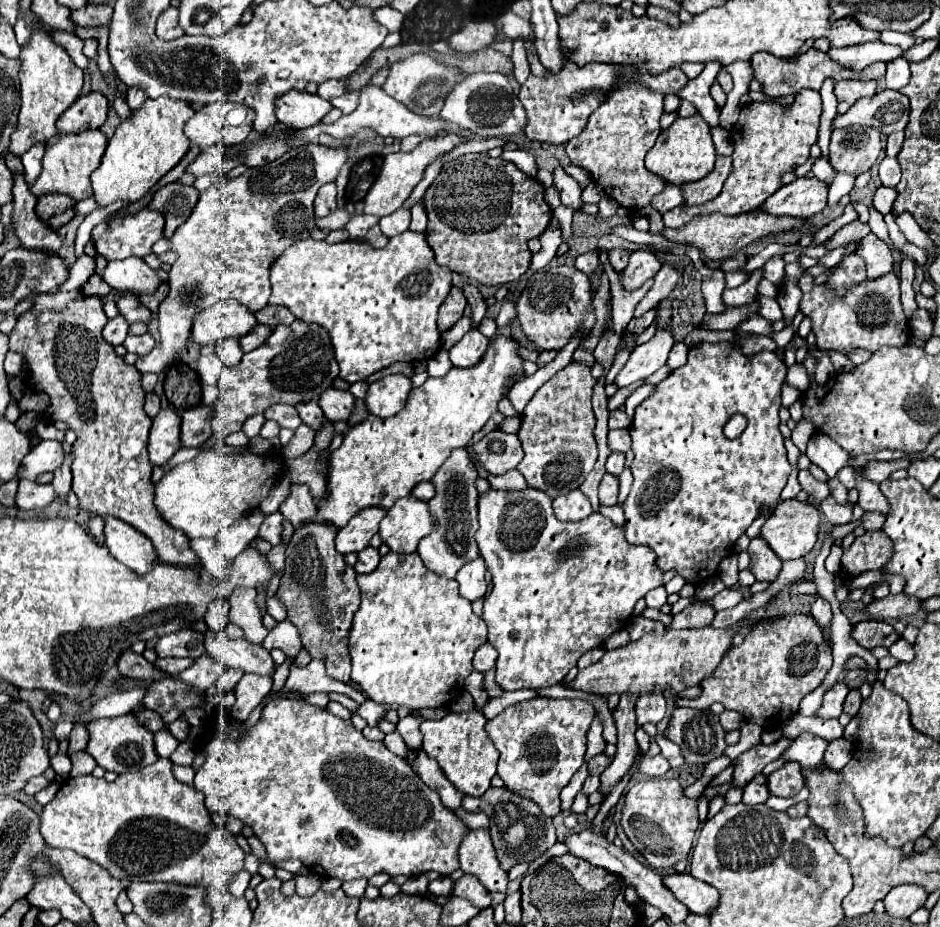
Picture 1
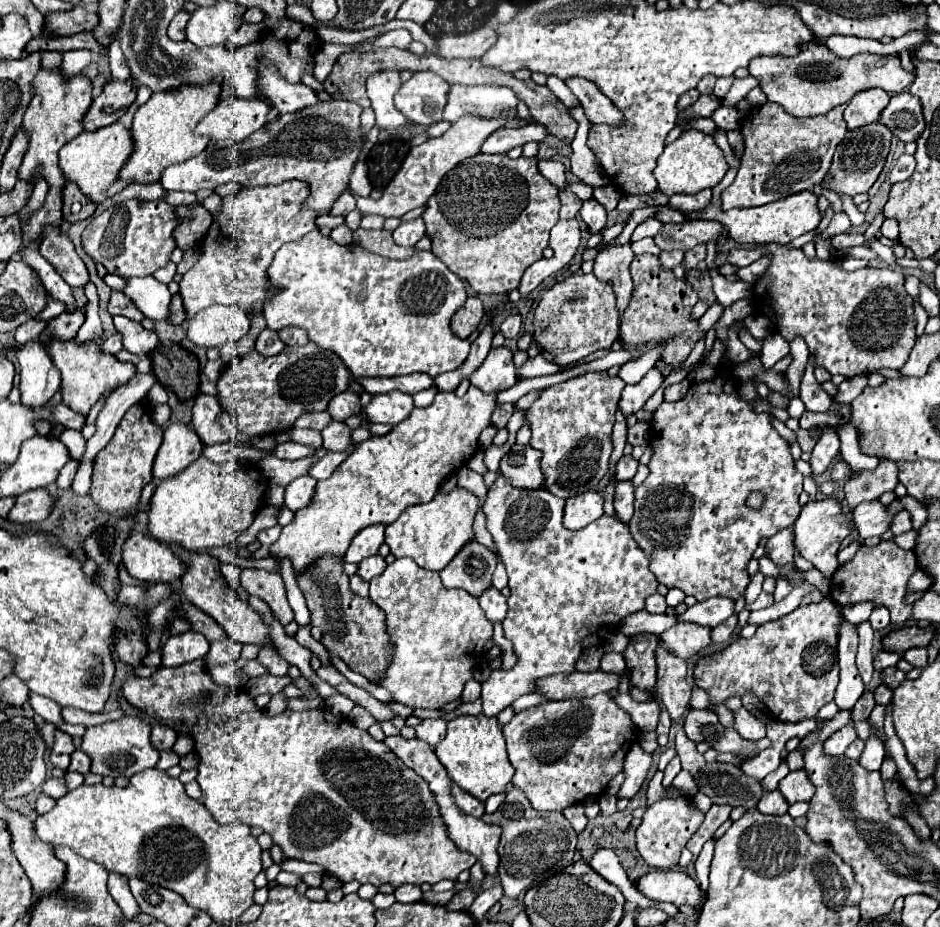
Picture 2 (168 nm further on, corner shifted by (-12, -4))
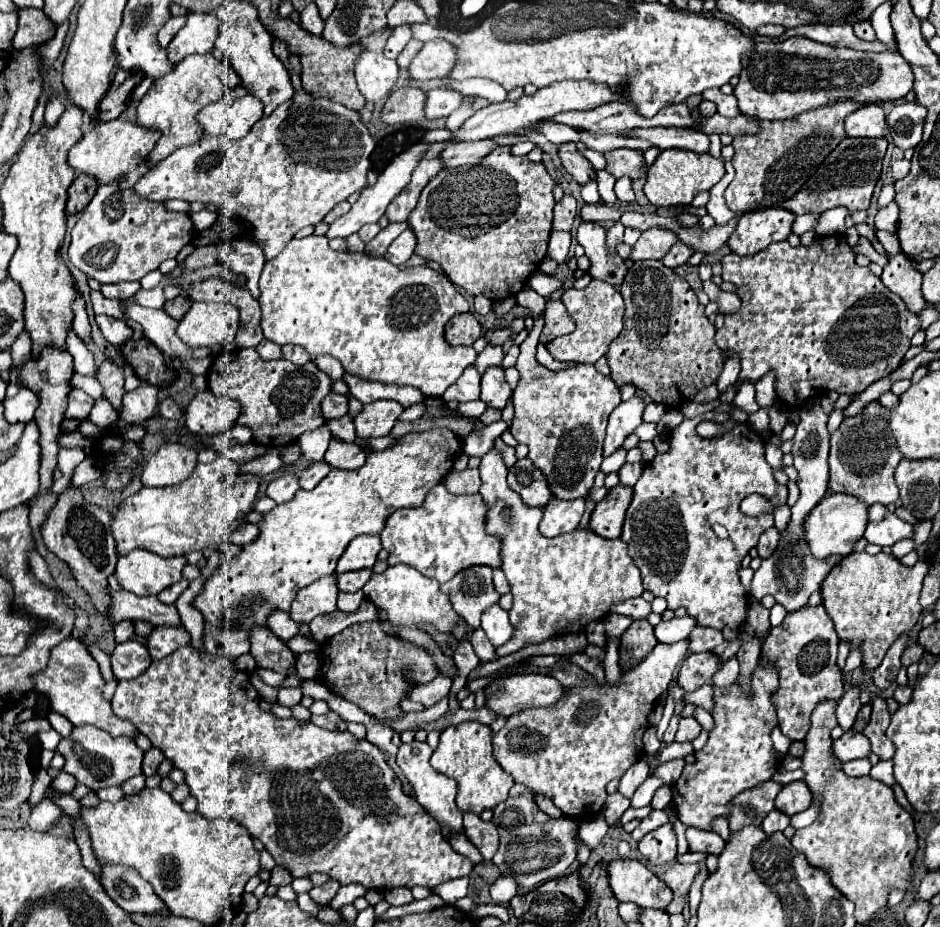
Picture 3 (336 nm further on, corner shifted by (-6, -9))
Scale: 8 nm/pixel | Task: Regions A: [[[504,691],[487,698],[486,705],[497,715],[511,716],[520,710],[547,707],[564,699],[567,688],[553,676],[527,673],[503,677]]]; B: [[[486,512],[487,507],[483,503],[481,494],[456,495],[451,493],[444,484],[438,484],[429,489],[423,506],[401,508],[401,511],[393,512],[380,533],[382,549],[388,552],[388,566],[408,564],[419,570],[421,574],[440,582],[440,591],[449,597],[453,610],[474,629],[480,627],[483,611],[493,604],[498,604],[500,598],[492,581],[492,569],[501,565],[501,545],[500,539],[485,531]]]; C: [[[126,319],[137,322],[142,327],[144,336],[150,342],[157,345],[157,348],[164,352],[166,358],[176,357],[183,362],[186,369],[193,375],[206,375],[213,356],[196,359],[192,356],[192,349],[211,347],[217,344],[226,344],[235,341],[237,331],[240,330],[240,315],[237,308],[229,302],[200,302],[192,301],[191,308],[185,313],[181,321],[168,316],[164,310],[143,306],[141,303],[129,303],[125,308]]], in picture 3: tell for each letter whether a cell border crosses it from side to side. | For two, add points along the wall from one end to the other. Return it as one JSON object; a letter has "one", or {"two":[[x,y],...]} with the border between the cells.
{"A":"one","B":{"two":[[492,568],[485,564],[470,565],[460,569],[449,579],[440,583]]},"C":{"two":[[178,321],[175,333],[191,349]]}}

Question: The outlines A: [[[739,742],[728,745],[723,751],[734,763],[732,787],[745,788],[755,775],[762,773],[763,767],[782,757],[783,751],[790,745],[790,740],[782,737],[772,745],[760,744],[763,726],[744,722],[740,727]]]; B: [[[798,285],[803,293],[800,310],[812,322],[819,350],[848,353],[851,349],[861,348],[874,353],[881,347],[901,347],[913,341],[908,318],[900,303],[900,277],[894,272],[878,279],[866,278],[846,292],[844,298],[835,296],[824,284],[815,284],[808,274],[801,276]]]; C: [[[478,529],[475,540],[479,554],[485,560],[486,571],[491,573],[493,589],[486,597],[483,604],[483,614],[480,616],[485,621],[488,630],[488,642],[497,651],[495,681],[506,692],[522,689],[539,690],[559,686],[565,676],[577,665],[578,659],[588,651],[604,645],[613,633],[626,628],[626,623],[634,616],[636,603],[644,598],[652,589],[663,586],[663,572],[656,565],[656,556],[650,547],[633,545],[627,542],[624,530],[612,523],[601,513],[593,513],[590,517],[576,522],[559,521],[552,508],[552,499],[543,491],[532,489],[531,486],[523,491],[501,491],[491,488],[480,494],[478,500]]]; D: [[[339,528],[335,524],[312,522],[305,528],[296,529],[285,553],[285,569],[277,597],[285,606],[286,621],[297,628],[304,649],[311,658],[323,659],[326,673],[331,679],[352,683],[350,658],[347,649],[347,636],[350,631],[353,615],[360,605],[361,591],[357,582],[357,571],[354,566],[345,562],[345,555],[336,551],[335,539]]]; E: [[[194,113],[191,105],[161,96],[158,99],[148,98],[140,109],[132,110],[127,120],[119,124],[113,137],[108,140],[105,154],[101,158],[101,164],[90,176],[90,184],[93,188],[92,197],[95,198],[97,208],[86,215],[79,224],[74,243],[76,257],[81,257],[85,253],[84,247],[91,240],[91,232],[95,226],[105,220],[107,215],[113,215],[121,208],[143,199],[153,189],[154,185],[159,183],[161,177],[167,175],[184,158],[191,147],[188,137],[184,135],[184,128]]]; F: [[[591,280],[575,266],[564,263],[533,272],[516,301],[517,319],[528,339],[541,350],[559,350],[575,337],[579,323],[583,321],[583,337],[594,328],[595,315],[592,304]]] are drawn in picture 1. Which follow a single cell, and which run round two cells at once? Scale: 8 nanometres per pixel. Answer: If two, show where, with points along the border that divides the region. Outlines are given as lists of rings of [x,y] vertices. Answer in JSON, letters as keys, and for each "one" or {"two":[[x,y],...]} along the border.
{"A":{"two":[[759,744],[745,750],[732,761]]},"B":"one","C":"one","D":"one","E":{"two":[[129,204],[122,200],[116,200],[104,207],[97,208]]},"F":"one"}

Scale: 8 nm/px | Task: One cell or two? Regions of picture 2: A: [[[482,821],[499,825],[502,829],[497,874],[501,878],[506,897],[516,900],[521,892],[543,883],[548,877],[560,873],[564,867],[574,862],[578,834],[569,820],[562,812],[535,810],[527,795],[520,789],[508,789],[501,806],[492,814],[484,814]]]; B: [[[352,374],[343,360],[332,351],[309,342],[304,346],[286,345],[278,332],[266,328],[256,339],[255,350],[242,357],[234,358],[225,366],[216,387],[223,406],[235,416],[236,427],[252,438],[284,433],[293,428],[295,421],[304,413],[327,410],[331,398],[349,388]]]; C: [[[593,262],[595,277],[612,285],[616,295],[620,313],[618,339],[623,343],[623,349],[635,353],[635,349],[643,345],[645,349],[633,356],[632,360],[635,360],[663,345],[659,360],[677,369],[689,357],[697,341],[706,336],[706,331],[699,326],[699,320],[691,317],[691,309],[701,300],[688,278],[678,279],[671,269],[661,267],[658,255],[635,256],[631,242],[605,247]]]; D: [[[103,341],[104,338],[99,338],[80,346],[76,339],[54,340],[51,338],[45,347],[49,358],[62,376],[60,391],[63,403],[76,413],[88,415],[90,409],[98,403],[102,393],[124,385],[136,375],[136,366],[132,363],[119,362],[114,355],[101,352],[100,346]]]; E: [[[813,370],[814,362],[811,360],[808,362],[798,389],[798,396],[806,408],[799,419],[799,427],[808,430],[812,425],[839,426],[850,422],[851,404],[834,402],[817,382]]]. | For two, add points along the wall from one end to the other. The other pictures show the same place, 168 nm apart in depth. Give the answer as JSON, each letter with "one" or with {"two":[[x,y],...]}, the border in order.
{"A":"one","B":{"two":[[286,346],[277,354],[270,356],[264,356],[255,350]]},"C":{"two":[[635,256],[629,265],[629,274],[632,280],[630,298],[621,314]]},"D":"one","E":{"two":[[833,401],[827,410],[819,413],[805,410]]}}

